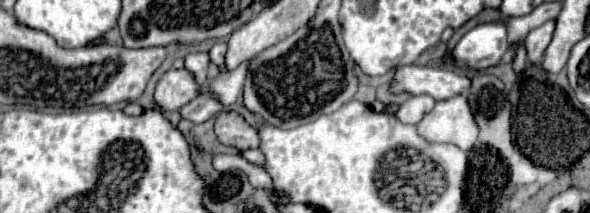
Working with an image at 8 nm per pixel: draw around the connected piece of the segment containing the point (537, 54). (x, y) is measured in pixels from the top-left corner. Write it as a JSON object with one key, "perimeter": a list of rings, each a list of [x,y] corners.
{"perimeter":[[[549,19],[541,27],[529,31],[529,35],[525,37],[525,47],[527,47],[527,57],[531,63],[539,65],[543,61],[543,53],[545,53],[547,45],[551,43],[553,31],[555,31],[555,19]]]}

